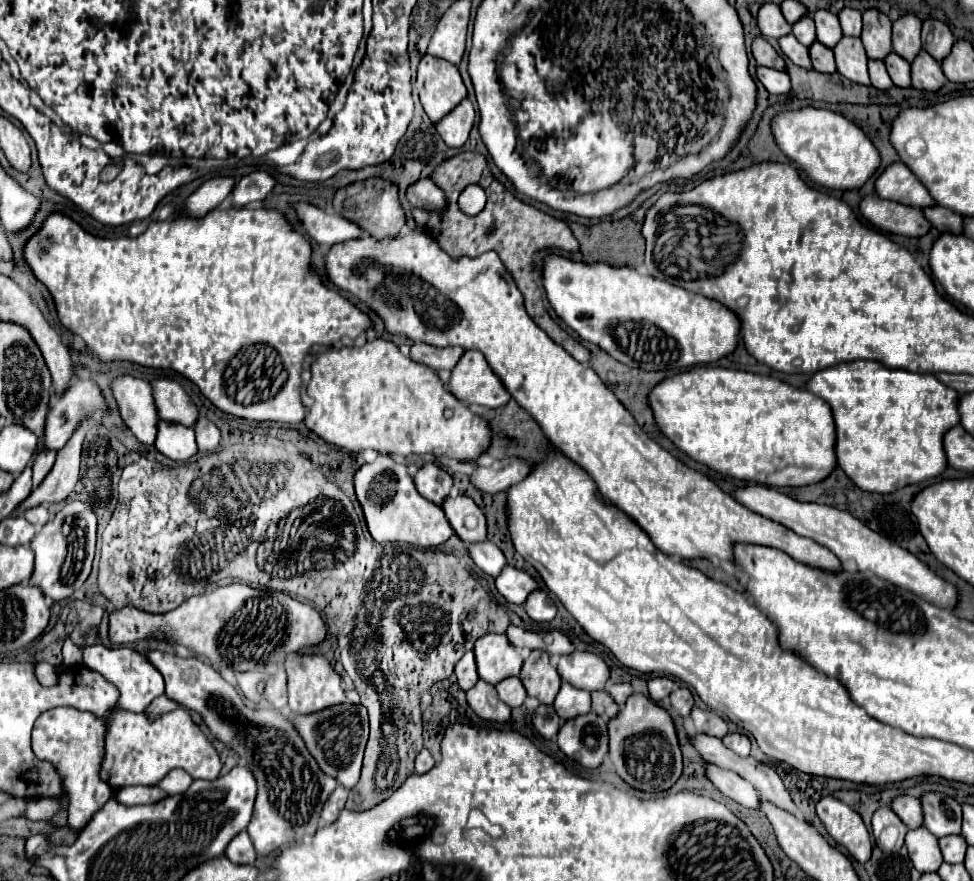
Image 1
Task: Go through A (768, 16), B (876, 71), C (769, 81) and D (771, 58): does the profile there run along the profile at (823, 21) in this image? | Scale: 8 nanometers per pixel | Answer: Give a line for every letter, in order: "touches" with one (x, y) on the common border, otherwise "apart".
A: apart
B: apart
C: apart
D: apart

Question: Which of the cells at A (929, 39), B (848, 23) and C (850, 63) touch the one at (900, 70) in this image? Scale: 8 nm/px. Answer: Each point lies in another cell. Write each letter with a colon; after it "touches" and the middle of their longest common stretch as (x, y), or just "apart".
A: apart
B: apart
C: apart

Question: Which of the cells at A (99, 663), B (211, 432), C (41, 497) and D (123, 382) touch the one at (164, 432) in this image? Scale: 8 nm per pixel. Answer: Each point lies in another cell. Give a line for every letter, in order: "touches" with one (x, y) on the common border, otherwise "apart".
A: apart
B: touches (195, 441)
C: apart
D: touches (156, 432)

